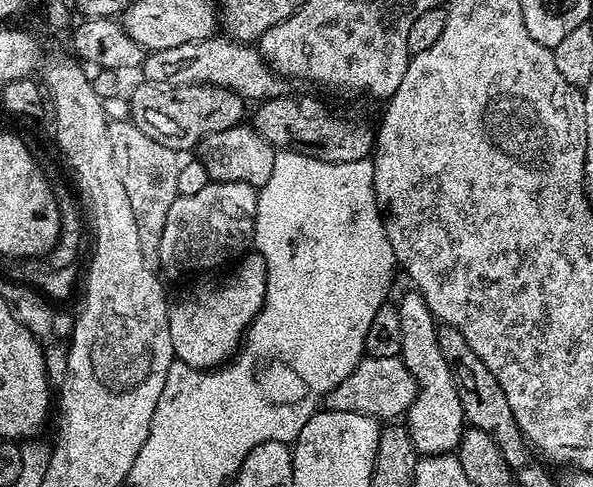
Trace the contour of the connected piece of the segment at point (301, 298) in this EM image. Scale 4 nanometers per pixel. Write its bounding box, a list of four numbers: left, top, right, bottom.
[227,148,397,443]

